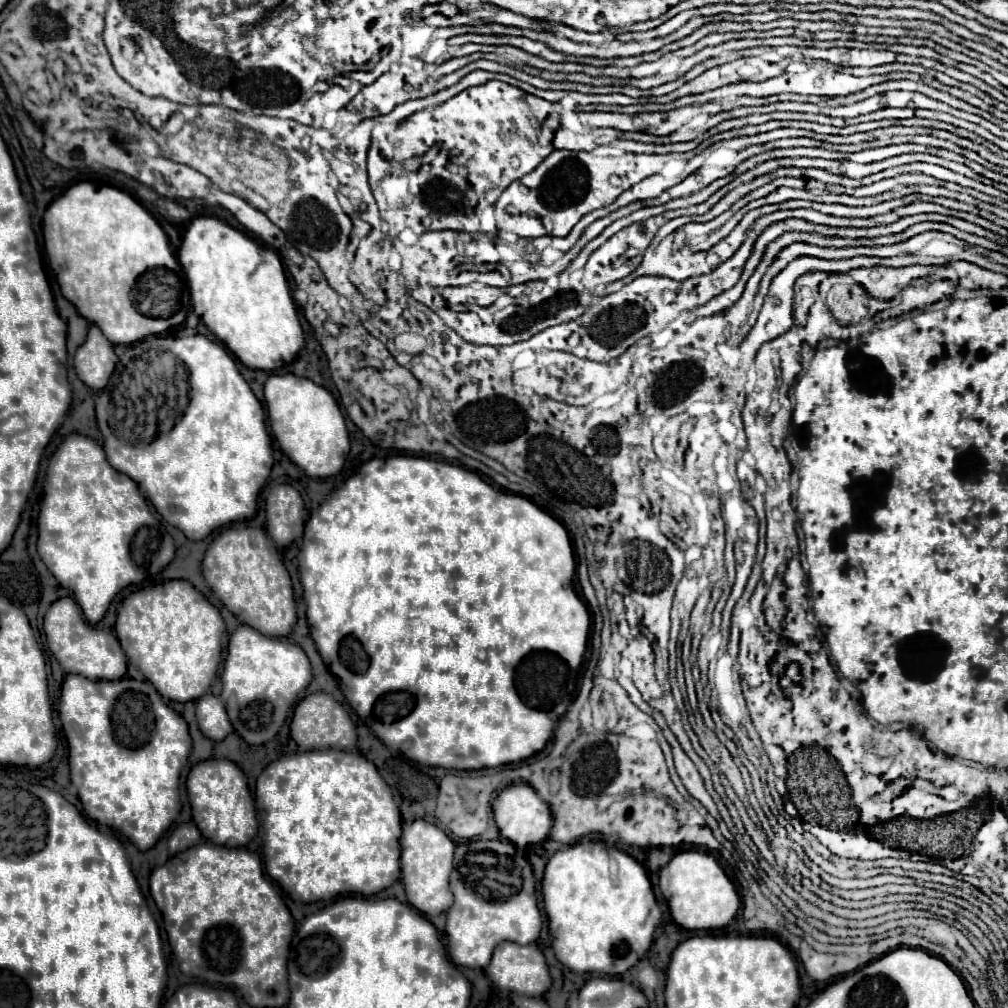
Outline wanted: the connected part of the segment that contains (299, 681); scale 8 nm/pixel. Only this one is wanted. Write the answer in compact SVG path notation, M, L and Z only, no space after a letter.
M240 625L232 633L230 643L228 643L228 655L224 661L224 671L222 671L222 701L226 703L226 711L228 711L234 731L246 743L250 743L250 745L268 743L280 731L280 727L288 719L298 695L306 690L310 681L312 681L310 661L298 645L290 643L288 639L270 639L248 625Z

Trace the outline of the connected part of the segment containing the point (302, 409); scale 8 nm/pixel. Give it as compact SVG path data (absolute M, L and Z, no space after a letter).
M272 375L264 385L264 399L270 427L280 443L280 449L310 477L332 477L346 461L350 439L338 402L325 387L310 379L288 375Z

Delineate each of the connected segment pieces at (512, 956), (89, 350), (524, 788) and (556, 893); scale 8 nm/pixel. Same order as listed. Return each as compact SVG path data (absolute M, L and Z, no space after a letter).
M500 943L494 949L494 955L492 955L492 961L490 961L488 969L486 969L486 975L496 987L502 987L502 989L526 995L526 997L540 997L552 985L552 979L550 979L550 973L548 973L548 965L544 961L542 951L536 945Z
M92 325L84 345L78 347L74 355L74 369L76 375L92 389L100 391L106 387L114 367L116 367L116 353L112 343L102 335L102 331Z
M520 783L520 785L510 785L506 787L492 803L492 809L494 809L494 819L496 819L496 825L500 829L500 835L504 839L508 839L510 843L514 843L516 847L526 847L526 845L532 845L532 843L540 843L548 837L550 833L550 827L552 827L552 815L550 815L550 807L546 801L542 801L536 791L526 785L526 783Z
M592 839L570 845L548 859L542 881L542 895L550 923L552 949L558 961L574 973L616 976L628 971L650 949L654 931L660 923L660 907L656 903L646 869L628 853Z

